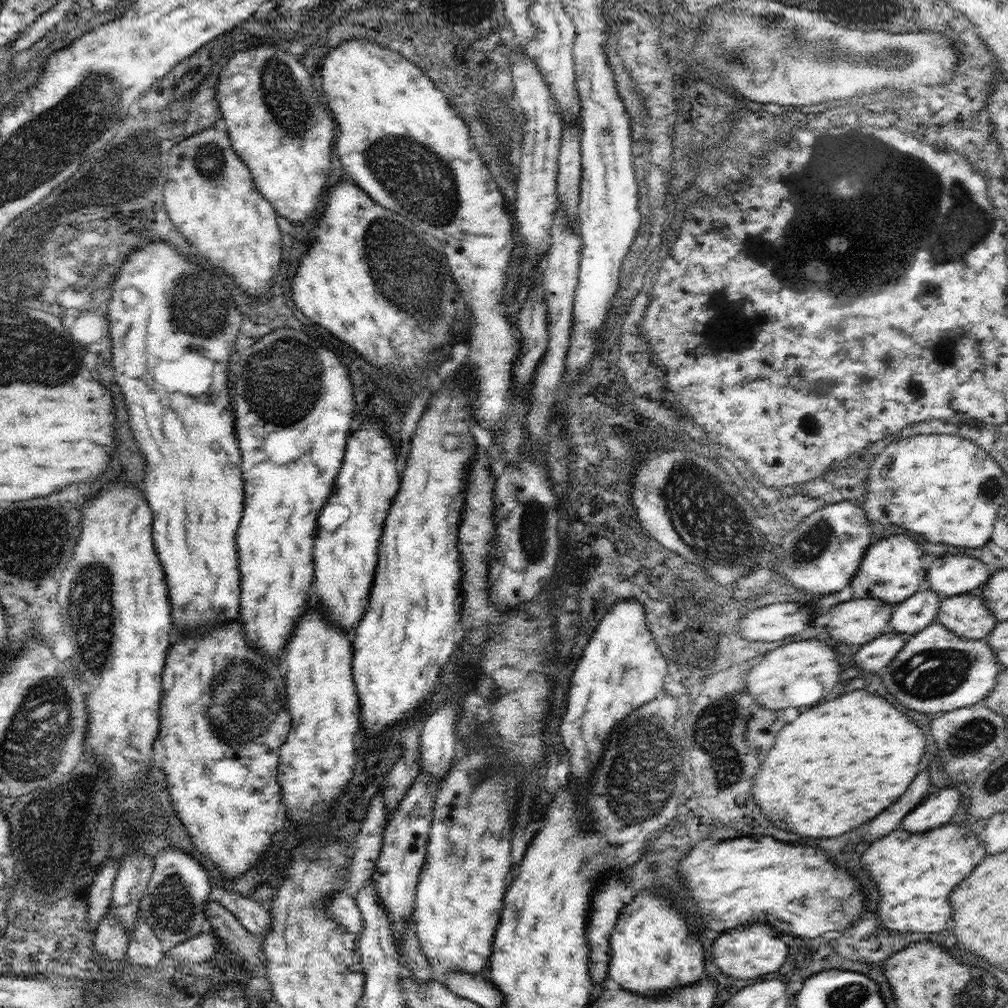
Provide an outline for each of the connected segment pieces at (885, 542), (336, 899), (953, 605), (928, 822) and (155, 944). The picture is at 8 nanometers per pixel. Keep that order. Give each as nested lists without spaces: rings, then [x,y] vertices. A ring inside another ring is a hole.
[[[898,534],[878,539],[864,552],[862,564],[851,578],[853,598],[882,600],[886,604],[898,604],[920,590],[926,584],[928,558],[922,547],[910,537]]]
[[[344,890],[333,892],[328,904],[328,917],[346,927],[348,933],[357,938],[362,934],[364,922],[362,912],[358,909],[356,899],[348,896]]]
[[[977,591],[942,598],[935,622],[943,624],[958,636],[980,640],[989,636],[997,620],[993,611],[987,607],[986,601],[981,597],[981,593]]]
[[[938,783],[938,792],[928,796],[916,810],[904,818],[908,832],[926,832],[946,824],[959,808],[962,795],[954,787]]]
[[[138,912],[134,933],[129,936],[127,948],[127,960],[132,966],[156,966],[165,956],[164,946],[152,931],[152,927],[146,924],[144,915]]]

